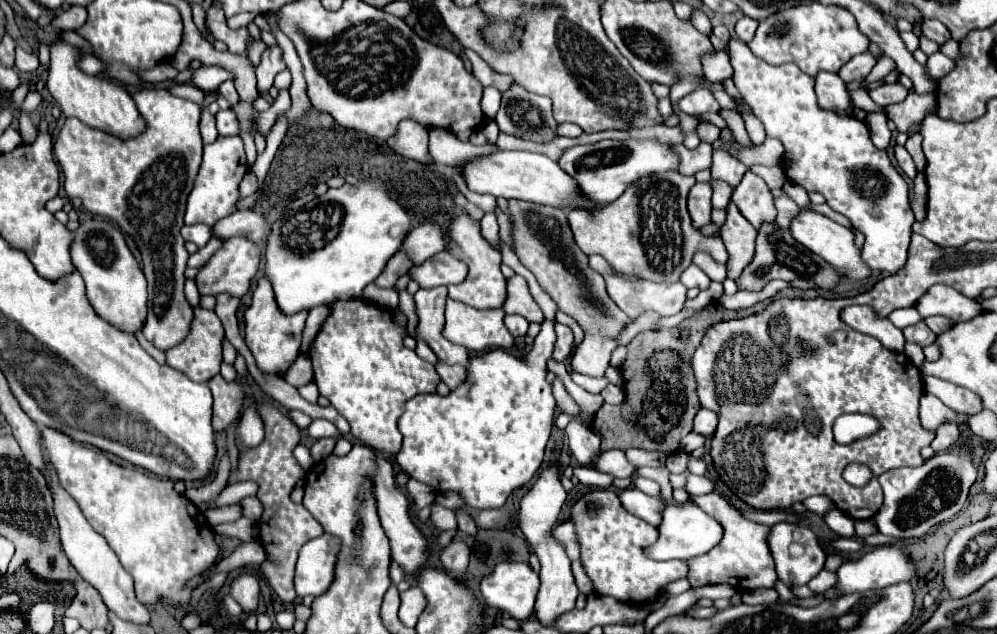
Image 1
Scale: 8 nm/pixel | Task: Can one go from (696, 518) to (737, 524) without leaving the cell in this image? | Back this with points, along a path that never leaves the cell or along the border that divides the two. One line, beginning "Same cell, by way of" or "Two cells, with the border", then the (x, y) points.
Two cells, with the border (712, 549), (721, 542), (724, 529), (719, 521), (714, 520), (714, 517), (711, 517), (698, 505), (692, 504), (689, 501)

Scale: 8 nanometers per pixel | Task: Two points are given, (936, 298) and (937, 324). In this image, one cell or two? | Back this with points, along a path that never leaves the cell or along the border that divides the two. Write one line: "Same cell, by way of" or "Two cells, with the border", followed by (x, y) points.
Two cells, with the border (923, 317), (942, 315), (943, 317), (948, 317), (948, 319), (950, 319), (950, 321), (952, 321), (953, 324)

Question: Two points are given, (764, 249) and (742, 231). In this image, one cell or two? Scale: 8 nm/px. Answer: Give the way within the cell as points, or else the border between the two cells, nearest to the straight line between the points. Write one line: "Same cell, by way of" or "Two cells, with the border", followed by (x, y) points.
Two cells, with the border (735, 280), (741, 276), (745, 267), (753, 260), (755, 237), (757, 236), (756, 228)

